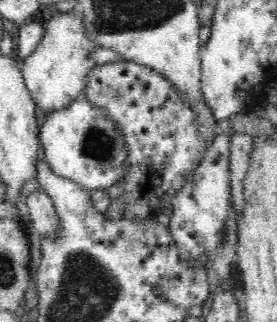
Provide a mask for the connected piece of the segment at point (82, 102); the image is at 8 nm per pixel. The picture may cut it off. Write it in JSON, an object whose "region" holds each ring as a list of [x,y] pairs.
{"region":[[[81,96],[71,100],[67,107],[49,113],[39,125],[39,130],[38,141],[43,145],[45,160],[51,164],[53,171],[87,190],[106,190],[122,182],[129,173],[129,146],[121,126],[108,115],[105,107],[92,103],[89,98]]]}

